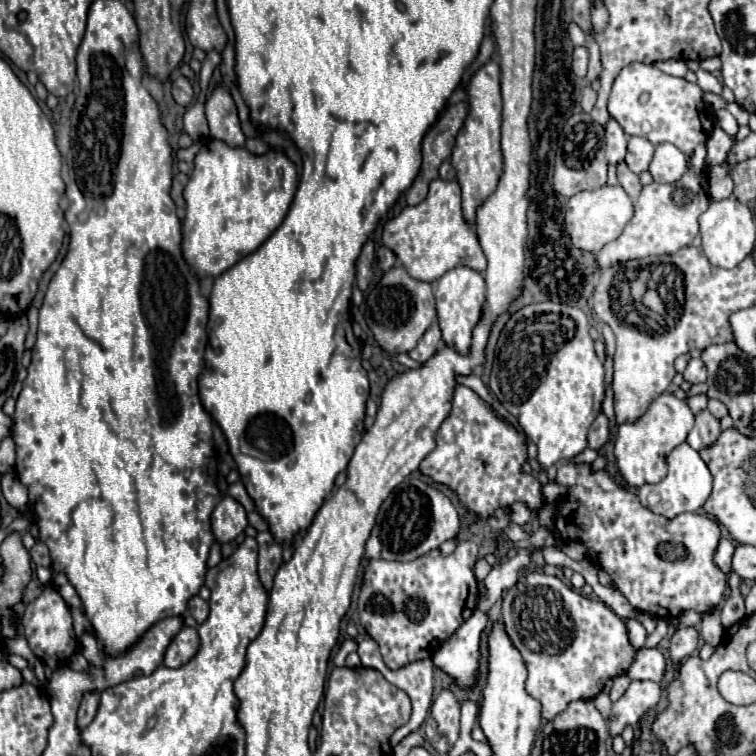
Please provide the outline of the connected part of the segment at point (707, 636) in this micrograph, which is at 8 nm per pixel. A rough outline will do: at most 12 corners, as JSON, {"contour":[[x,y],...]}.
{"contour":[[712,608],[702,618],[702,638],[718,644],[720,610]]}

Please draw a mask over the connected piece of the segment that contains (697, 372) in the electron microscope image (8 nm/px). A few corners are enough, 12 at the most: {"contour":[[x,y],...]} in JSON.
{"contour":[[692,358],[684,370],[684,380],[706,382],[706,366]]}

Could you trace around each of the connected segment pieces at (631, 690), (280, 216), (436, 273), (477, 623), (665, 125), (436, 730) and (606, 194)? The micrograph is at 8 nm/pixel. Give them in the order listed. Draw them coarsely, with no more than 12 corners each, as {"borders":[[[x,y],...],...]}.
{"borders":[[[638,680],[612,704],[608,734],[616,738],[658,704],[656,682]],[[206,140],[182,254],[220,276],[284,220],[296,166]],[[460,184],[384,224],[382,242],[416,280],[486,270]],[[474,614],[436,650],[434,664],[472,686],[486,614]],[[634,62],[608,112],[628,136],[692,154],[708,140],[698,84]],[[442,690],[426,720],[426,740],[448,752],[460,732],[460,704]],[[622,186],[574,194],[564,226],[596,254],[632,218]]]}

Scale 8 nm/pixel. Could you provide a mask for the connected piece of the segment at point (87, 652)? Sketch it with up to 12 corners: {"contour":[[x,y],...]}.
{"contour":[[94,635],[79,639],[80,650],[97,668],[102,668],[100,647]]}

